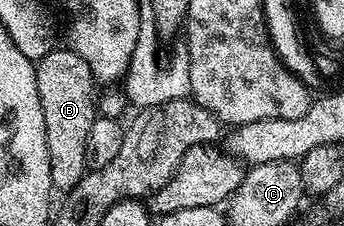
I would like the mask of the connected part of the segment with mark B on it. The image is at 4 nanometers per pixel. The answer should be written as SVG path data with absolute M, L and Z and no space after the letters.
M59 46L49 52L43 60L37 61L36 90L40 94L40 110L44 110L44 134L48 138L48 166L50 182L55 189L69 190L78 185L86 175L86 147L88 146L88 130L92 130L92 122L96 115L96 81L88 62L80 58L80 54L70 51L69 47Z

